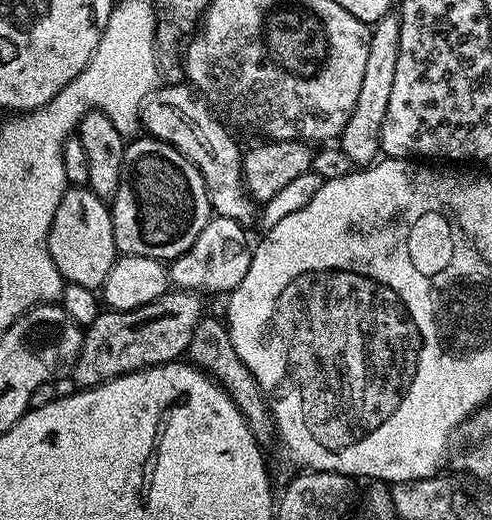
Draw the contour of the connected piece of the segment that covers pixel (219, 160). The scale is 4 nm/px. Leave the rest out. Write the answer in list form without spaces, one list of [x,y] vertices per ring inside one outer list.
[[[165,84],[154,90],[145,99],[139,122],[148,137],[171,144],[179,152],[183,152],[183,156],[187,156],[187,160],[191,160],[191,164],[195,164],[195,168],[199,168],[207,188],[209,205],[216,217],[230,218],[239,223],[240,226],[252,227],[251,224],[258,217],[259,210],[246,190],[242,170],[243,150],[237,147],[236,140],[229,135],[231,133],[230,127],[188,85],[171,86]]]

